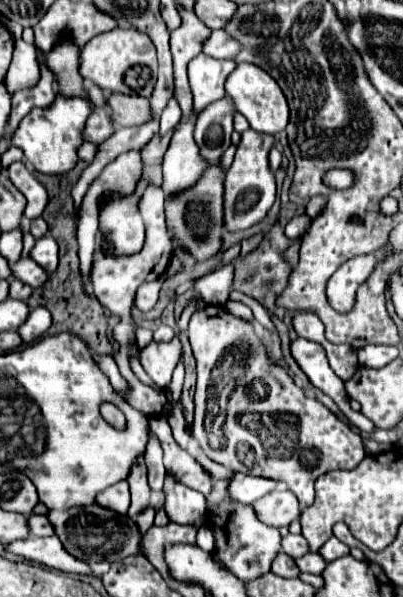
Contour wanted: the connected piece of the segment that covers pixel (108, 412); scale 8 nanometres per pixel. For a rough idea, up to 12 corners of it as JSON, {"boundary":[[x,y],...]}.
{"boundary":[[111,402],[101,404],[101,416],[117,426],[121,422],[121,410]]}

